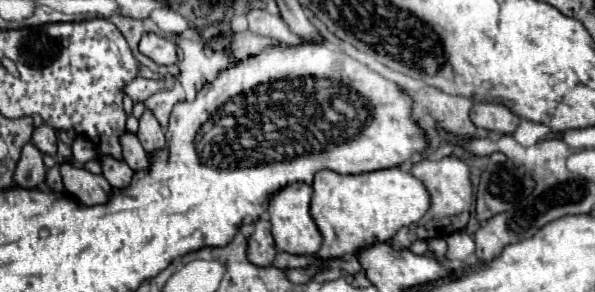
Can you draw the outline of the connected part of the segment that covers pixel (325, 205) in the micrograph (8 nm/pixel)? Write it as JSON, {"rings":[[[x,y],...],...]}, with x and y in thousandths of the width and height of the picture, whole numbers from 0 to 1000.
{"rings":[[[676,568],[585,603],[558,582],[538,582],[528,596],[524,637],[528,678],[521,726],[545,815],[534,863],[538,890],[571,884],[575,870],[598,863],[615,836],[652,829],[676,774],[703,760],[723,712],[723,671],[713,623]]]}

